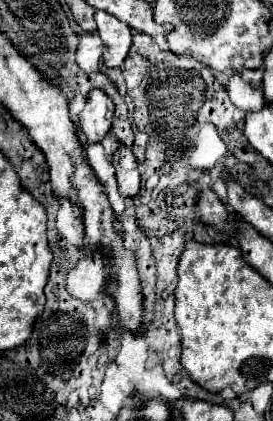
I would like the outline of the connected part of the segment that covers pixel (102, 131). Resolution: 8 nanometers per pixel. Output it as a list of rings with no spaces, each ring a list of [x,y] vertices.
[[[100,89],[90,91],[86,107],[80,113],[80,129],[86,135],[88,143],[100,143],[108,135],[112,117],[114,117],[112,99]]]

